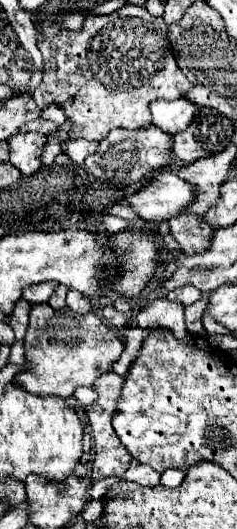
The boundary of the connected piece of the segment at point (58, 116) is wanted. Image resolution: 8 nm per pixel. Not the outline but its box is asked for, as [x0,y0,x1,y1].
[42,107,66,125]

